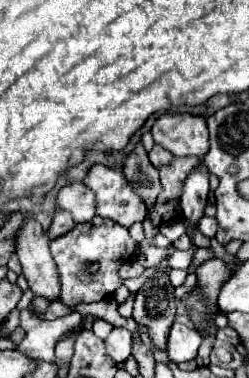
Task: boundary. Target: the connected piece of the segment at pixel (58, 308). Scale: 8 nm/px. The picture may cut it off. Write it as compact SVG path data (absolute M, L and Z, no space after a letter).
M57 300L55 304L51 304L51 306L49 306L49 308L47 308L43 314L39 314L35 308L29 308L29 310L31 310L31 312L33 312L33 314L39 318L39 320L55 320L55 318L67 316L67 314L71 312L71 310L69 310L69 308L67 308L63 302L59 302L59 300Z

